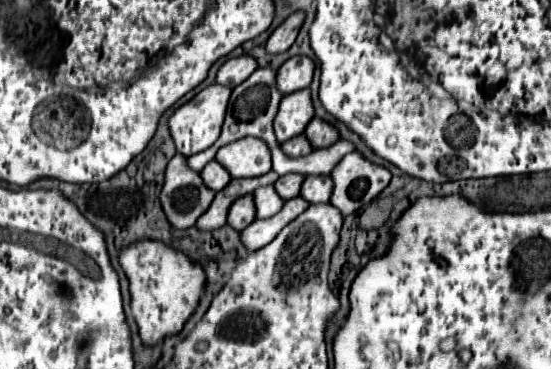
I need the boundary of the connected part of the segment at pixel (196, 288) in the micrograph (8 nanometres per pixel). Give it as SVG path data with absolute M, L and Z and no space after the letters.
M148 239L122 249L120 265L130 279L132 313L140 327L142 341L146 345L154 345L162 337L178 333L198 305L198 297L204 285L202 269L198 269L198 265L190 265L190 261L182 257L182 253L174 253L160 241Z

